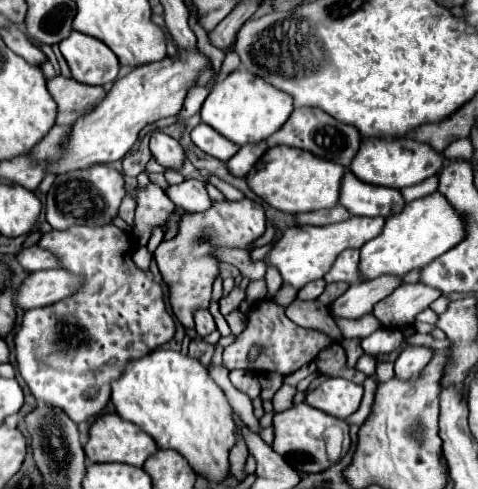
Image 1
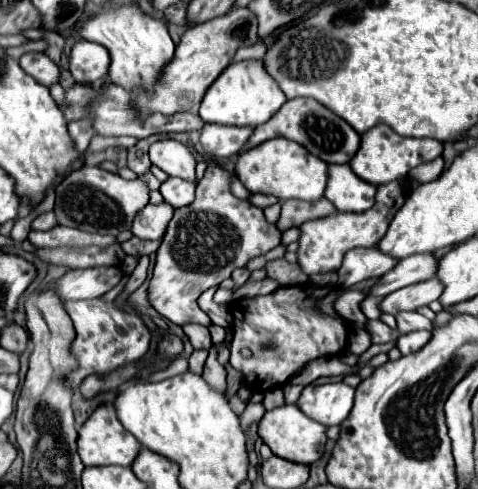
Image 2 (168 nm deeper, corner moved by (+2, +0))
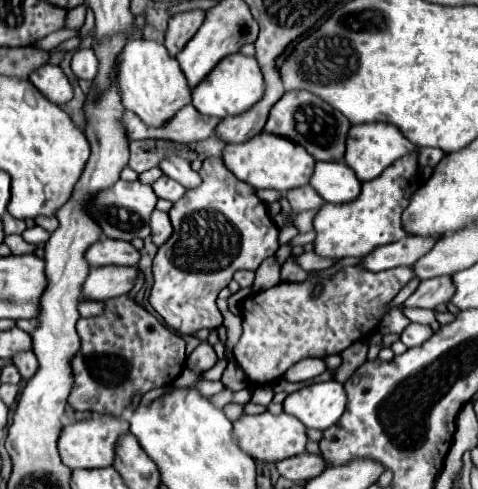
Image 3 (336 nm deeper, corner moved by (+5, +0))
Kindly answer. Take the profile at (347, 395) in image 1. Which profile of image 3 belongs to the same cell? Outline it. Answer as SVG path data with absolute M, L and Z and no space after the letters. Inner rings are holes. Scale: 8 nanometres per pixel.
M336 380L304 386L284 400L284 412L298 418L306 428L326 430L338 422L346 408L344 386Z

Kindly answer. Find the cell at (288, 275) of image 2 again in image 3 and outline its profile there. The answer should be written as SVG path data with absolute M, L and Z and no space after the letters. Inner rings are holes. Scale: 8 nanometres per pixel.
M304 252L302 256L298 256L296 258L296 262L306 270L306 272L310 272L310 270L326 270L326 268L332 268L336 262L332 262L332 258L320 258L320 256L316 256L314 252Z

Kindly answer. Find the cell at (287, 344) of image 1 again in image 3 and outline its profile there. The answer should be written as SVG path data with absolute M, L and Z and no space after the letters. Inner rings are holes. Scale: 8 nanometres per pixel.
M344 266L338 272L334 272L330 278L322 278L318 272L310 272L304 282L282 282L264 292L250 294L242 302L242 336L234 348L234 358L240 364L240 368L246 372L250 382L266 384L282 378L282 374L302 358L310 358L310 356L322 358L328 354L340 354L350 344L358 342L364 334L369 335L378 328L388 312L388 304L412 278L414 278L412 268L370 272L364 270L362 266ZM316 284L322 284L322 294L318 298L312 298L312 288Z

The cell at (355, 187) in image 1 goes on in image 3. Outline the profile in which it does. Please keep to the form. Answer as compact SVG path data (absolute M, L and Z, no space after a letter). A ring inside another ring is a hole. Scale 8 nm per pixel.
M316 162L310 186L326 202L350 202L360 194L360 180L344 162Z

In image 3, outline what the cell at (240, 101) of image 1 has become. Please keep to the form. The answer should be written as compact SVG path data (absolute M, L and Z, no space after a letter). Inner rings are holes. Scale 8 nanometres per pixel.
M236 52L230 54L228 58L222 58L216 70L212 70L212 74L208 74L208 78L204 78L204 82L196 90L192 90L192 106L206 116L226 118L246 112L262 98L262 94L264 94L264 78L256 58Z

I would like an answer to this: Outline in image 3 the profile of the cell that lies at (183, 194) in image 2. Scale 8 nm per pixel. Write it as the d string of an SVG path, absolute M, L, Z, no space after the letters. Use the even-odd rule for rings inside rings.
M164 174L152 184L152 188L154 188L158 198L170 200L170 202L178 202L184 196L184 192L186 192L184 186L180 186L176 180L172 180L172 178L164 176Z

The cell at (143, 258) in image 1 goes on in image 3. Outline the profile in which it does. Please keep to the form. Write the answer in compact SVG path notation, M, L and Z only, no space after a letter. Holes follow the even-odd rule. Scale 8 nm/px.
M82 302L82 304L78 306L78 312L80 312L82 318L102 314L102 310L104 310L104 304L102 304L102 302Z

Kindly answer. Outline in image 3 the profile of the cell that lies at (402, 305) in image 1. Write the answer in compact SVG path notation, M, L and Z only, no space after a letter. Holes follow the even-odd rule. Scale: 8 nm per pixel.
M436 276L422 280L416 292L404 302L404 306L416 306L416 308L436 308L438 304L446 304L452 300L452 294L456 288L452 286L450 276Z

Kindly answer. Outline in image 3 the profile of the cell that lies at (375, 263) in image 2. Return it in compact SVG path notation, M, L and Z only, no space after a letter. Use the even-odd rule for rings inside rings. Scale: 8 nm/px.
M404 238L388 246L376 248L372 254L368 254L362 262L362 266L370 272L390 270L396 266L412 266L416 264L434 244L438 238Z

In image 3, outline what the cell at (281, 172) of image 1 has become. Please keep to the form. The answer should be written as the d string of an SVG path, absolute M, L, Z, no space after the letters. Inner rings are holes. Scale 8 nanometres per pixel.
M260 132L256 134L256 138L242 144L226 146L222 150L222 160L224 160L224 166L242 182L254 188L274 188L280 192L308 184L316 164L316 160L300 144L268 132Z

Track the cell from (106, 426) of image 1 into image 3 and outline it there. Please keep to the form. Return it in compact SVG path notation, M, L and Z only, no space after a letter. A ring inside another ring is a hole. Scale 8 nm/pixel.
M94 416L88 420L80 420L64 426L58 442L60 458L68 468L106 468L114 462L114 448L120 434L128 432L128 422L124 418L114 416Z

